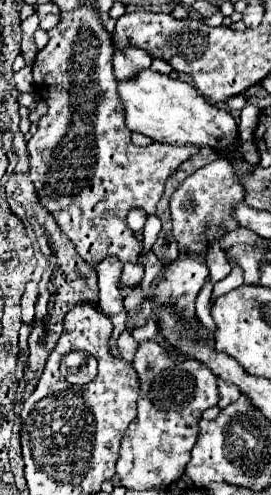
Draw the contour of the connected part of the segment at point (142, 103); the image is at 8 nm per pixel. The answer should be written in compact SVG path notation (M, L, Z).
M151 68L137 72L125 82L117 82L117 94L125 106L125 124L131 132L145 134L159 142L169 144L197 144L211 148L225 148L229 140L237 138L237 124L229 112L209 104L197 90L179 80Z

